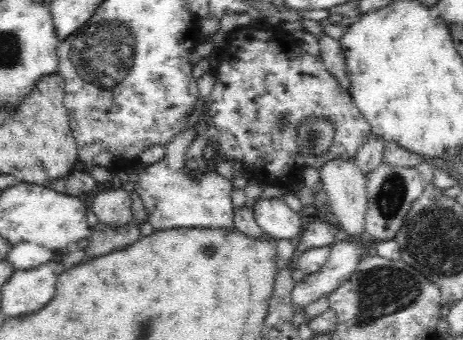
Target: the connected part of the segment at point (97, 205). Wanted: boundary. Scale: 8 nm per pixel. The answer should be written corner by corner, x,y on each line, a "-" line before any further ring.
122,186
109,187
92,198
92,210
98,222
121,226
133,218
130,192

